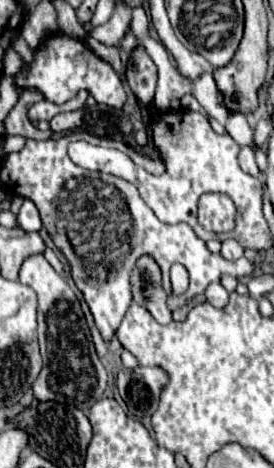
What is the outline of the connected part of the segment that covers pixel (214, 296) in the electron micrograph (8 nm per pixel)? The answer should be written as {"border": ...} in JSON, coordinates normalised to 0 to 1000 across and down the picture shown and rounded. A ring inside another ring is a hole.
{"border":[[[799,603],[763,607],[763,615],[748,620],[748,632],[755,632],[755,645],[777,650],[785,658],[814,658],[836,645],[836,624]]]}

